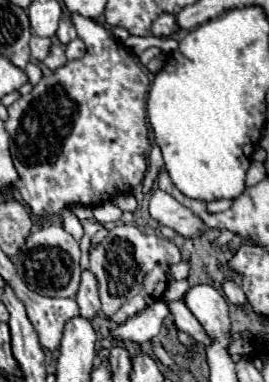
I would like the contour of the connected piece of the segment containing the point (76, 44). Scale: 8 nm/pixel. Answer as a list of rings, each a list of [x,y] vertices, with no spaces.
[[[75,39],[71,43],[67,43],[65,47],[65,53],[67,53],[67,59],[73,61],[73,59],[81,59],[85,55],[85,43],[81,39]]]

